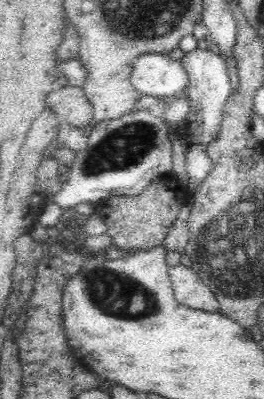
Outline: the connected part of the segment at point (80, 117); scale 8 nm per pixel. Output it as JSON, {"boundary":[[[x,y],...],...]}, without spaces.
{"boundary":[[[65,83],[49,92],[45,100],[55,116],[74,128],[82,128],[91,123],[92,105],[82,87],[72,88]]]}

